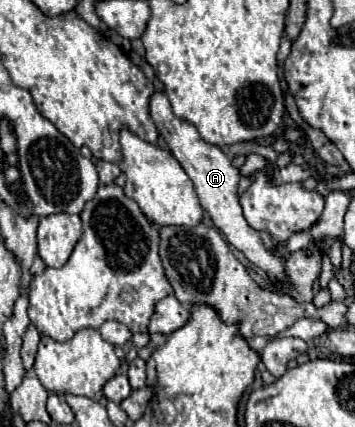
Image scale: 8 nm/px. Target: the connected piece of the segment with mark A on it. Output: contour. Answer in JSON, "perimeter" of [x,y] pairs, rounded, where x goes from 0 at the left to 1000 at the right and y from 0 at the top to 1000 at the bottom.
{"perimeter":[[[437,215],[437,225],[425,230],[425,276],[431,276],[448,314],[465,323],[487,365],[504,375],[504,384],[515,389],[527,412],[544,422],[549,450],[566,468],[566,482],[589,496],[600,525],[628,543],[639,567],[656,571],[668,585],[679,585],[690,595],[690,604],[718,628],[735,628],[741,637],[752,637],[752,646],[763,651],[775,674],[803,665],[814,651],[803,642],[803,614],[792,609],[792,600],[775,585],[780,576],[769,567],[769,553],[758,553],[758,543],[713,539],[685,506],[673,459],[668,459],[668,436],[673,436],[679,407],[673,407],[673,393],[662,393],[651,384],[651,370],[617,342],[577,333],[544,290],[527,290],[521,281],[499,276],[482,262],[476,230],[459,215]]]}

